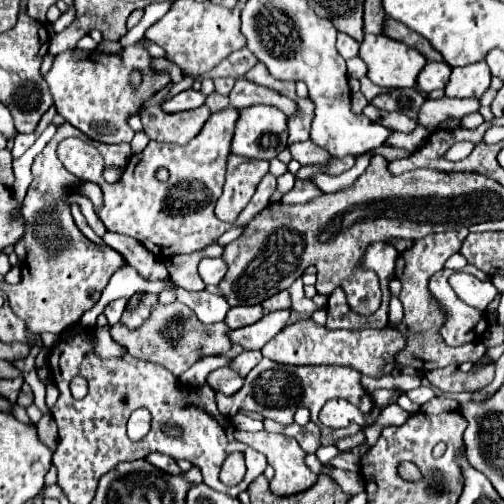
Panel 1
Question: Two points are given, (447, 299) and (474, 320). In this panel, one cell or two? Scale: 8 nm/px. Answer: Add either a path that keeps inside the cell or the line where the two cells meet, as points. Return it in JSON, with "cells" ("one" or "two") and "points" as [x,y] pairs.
{"cells":"one","points":[[462,310]]}

